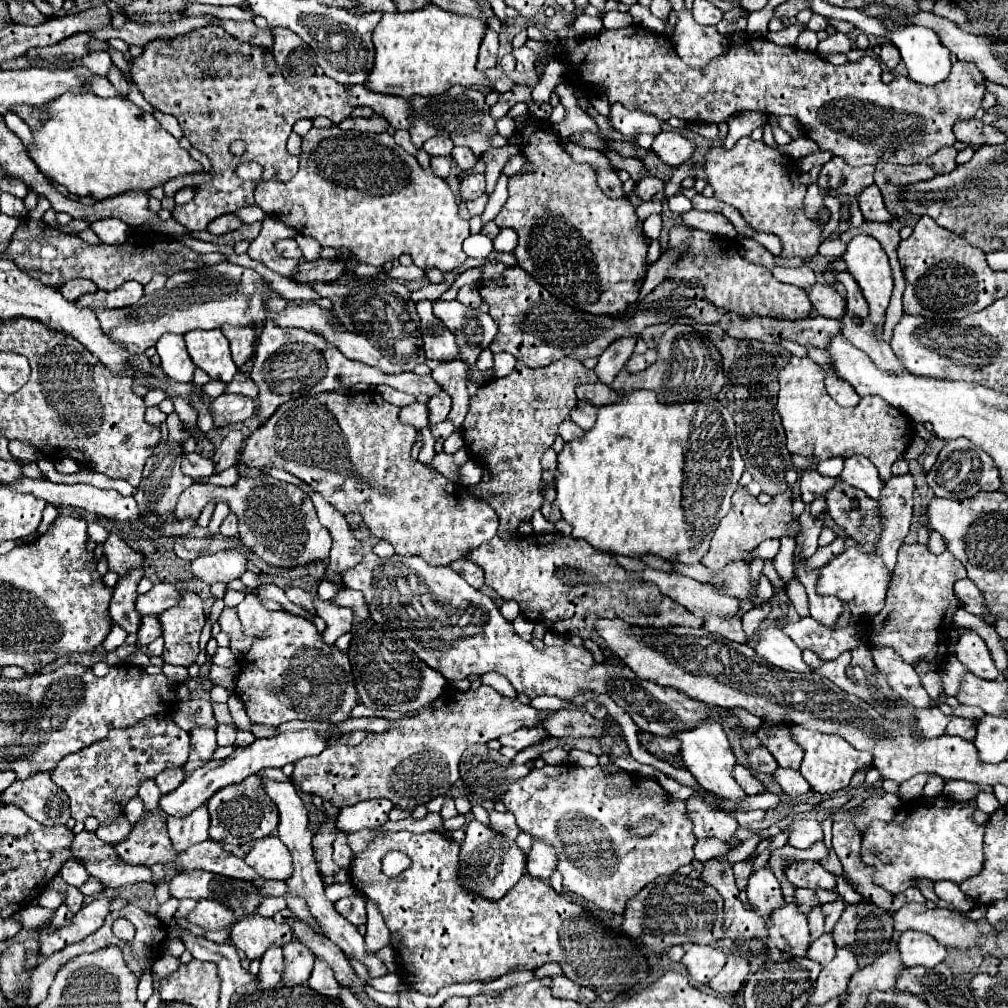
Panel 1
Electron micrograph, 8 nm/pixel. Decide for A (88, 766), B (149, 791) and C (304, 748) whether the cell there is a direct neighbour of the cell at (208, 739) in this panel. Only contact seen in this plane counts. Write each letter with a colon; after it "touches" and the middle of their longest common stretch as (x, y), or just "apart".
A: touches (189, 749)
B: apart
C: touches (200, 766)

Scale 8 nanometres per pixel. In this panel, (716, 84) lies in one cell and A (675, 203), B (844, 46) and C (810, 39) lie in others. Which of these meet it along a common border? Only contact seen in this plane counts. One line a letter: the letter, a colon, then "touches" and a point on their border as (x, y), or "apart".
A: apart
B: touches (820, 55)
C: touches (805, 49)

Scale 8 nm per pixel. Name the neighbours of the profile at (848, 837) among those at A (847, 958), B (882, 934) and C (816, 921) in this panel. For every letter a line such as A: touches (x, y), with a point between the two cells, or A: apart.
A: apart
B: touches (878, 906)
C: apart

